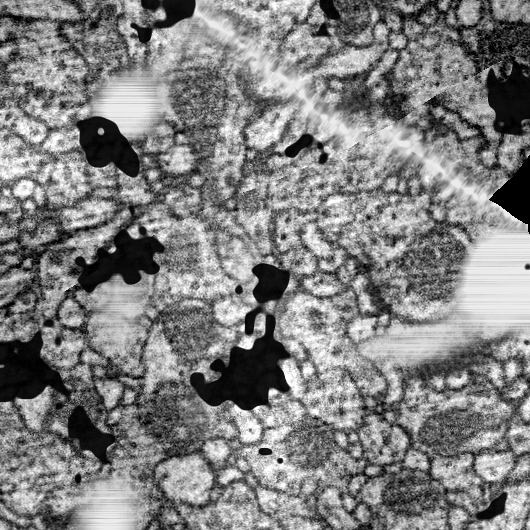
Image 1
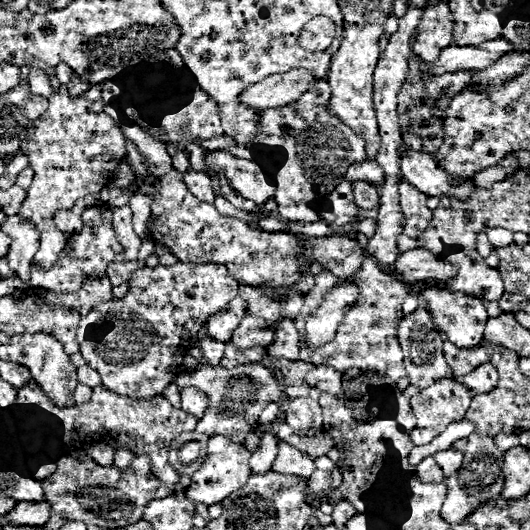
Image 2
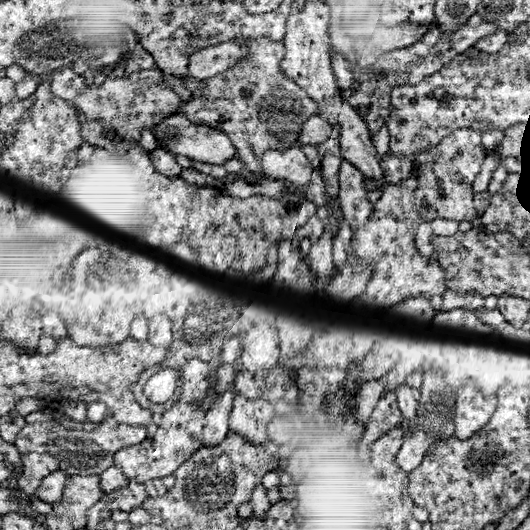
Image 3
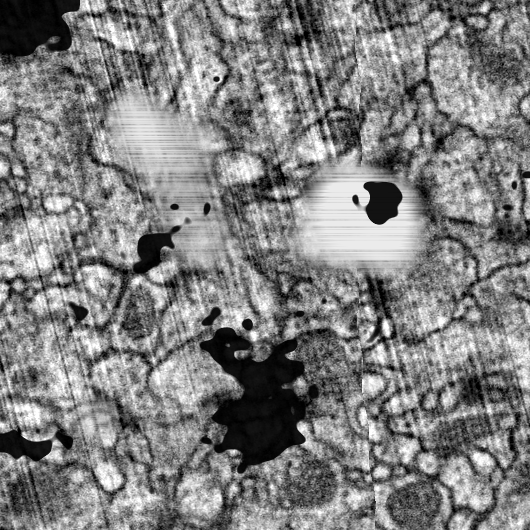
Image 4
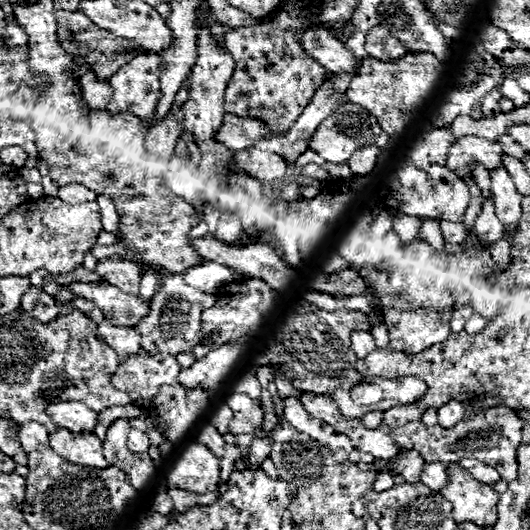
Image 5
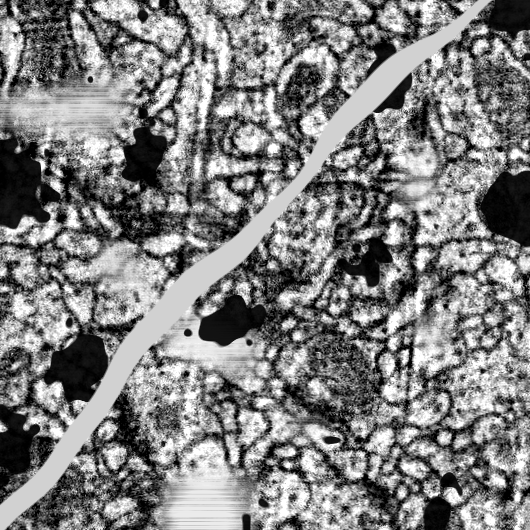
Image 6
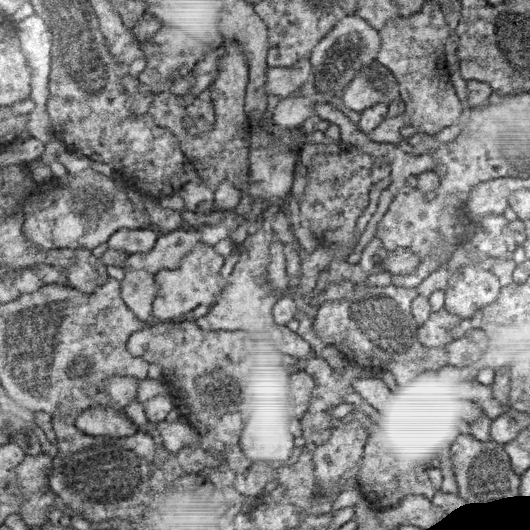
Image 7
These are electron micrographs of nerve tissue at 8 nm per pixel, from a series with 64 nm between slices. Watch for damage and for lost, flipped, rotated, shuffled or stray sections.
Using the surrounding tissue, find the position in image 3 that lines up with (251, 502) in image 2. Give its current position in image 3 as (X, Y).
(207, 470)

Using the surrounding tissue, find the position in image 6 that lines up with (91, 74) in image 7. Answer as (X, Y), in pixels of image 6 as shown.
(58, 79)

